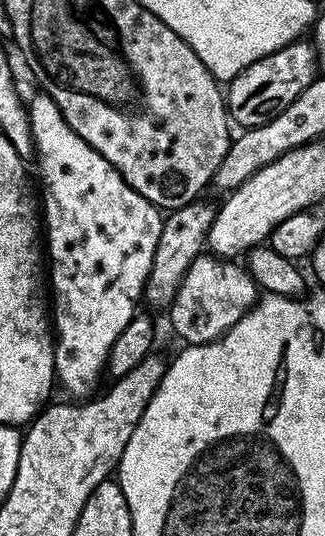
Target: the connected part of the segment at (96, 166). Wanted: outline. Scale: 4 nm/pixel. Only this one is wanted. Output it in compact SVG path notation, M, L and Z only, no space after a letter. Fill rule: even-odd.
M46 94L38 95L39 96L33 97L32 100L29 100L27 113L29 114L31 133L33 134L33 142L35 143L35 160L37 161L37 165L39 164L39 176L43 179L43 212L41 208L41 216L45 221L45 252L49 257L49 288L53 293L55 375L58 383L60 385L63 383L64 390L72 392L72 394L75 395L72 397L87 398L96 391L94 388L95 383L99 380L99 375L104 375L107 367L107 359L109 358L109 350L113 350L113 342L117 342L117 334L121 334L121 330L125 330L125 326L129 326L131 319L137 315L135 303L140 303L143 295L143 287L145 286L147 275L149 274L149 266L153 266L153 250L157 250L157 238L161 234L163 216L161 215L160 209L150 204L141 194L137 194L132 190L132 188L123 181L119 171L105 158L101 158L101 154L97 154L97 150L93 150L93 146L89 146L89 142L82 140L82 138L71 129L69 122L65 122L65 118L61 114L57 102L53 102L51 96Z

